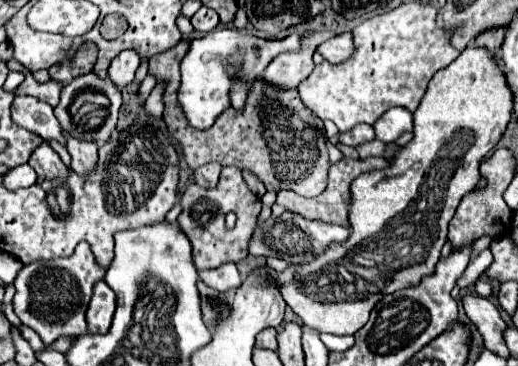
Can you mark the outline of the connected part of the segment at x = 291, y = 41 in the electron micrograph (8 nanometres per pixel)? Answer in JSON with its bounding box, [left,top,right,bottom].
[179,29,299,129]

